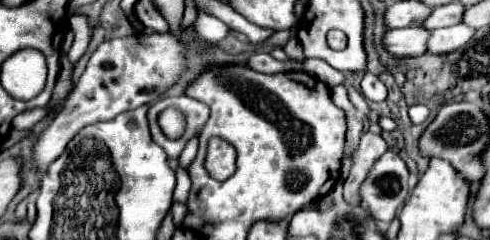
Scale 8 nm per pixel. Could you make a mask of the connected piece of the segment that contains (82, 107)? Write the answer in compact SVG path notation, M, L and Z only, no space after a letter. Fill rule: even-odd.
M167 33L165 35L139 35L139 39L137 39L137 35L131 35L131 37L123 37L123 39L105 41L91 55L87 69L81 75L77 87L73 89L65 109L55 117L55 121L41 133L39 141L35 143L35 147L33 147L35 163L39 167L47 167L49 163L53 163L63 153L67 143L75 137L75 133L79 133L79 129L83 129L87 125L95 125L99 121L111 121L123 111L131 111L131 109L137 109L139 105L147 105L147 103L159 99L159 95L179 79L179 75L183 71L183 61L185 59L183 59L181 45L177 43L177 39L173 35L167 35Z

